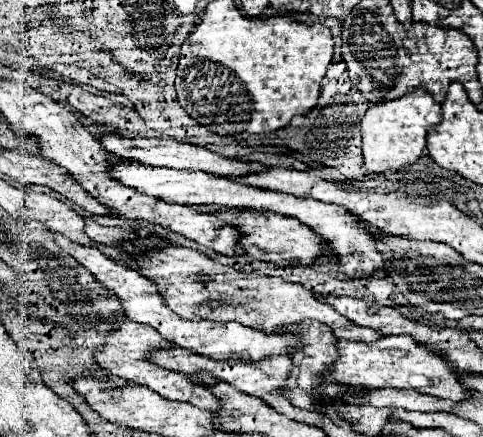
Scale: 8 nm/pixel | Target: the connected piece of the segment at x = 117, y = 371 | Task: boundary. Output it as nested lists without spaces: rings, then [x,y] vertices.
[[[124,320],[120,324],[116,324],[112,332],[108,332],[102,350],[98,350],[94,354],[94,362],[100,368],[108,370],[110,374],[114,374],[118,378],[124,378],[124,380],[130,380],[130,382],[138,382],[142,386],[148,386],[150,390],[158,392],[162,398],[178,400],[178,402],[190,402],[190,404],[194,404],[198,408],[206,408],[210,412],[218,410],[218,398],[214,398],[208,388],[194,386],[192,382],[186,380],[184,374],[178,374],[178,372],[172,372],[172,370],[154,366],[152,362],[146,362],[146,354],[150,354],[150,350],[166,348],[166,346],[170,346],[170,342],[158,338],[158,332],[156,330],[150,330],[150,326],[142,326],[138,322]]]

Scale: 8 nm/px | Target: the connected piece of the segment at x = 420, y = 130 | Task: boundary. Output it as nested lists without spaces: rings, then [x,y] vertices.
[[[414,90],[406,94],[406,98],[398,98],[394,102],[372,104],[360,122],[364,164],[376,174],[396,172],[416,164],[426,148],[430,128],[434,128],[438,122],[442,122],[442,110],[424,90]]]

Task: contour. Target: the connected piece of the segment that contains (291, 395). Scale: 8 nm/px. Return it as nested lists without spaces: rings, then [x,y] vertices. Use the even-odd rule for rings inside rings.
[[[306,320],[306,322],[298,322],[298,324],[290,324],[290,326],[282,326],[280,328],[282,334],[292,334],[302,342],[300,350],[294,350],[292,354],[288,354],[292,358],[292,372],[286,378],[282,388],[282,394],[296,406],[302,410],[314,410],[314,400],[310,398],[310,390],[322,390],[322,394],[326,394],[328,398],[332,398],[334,402],[342,402],[342,398],[338,398],[338,394],[342,390],[346,390],[346,386],[338,386],[338,384],[326,384],[322,382],[322,378],[326,376],[326,370],[332,366],[336,354],[336,336],[332,334],[332,330],[326,324],[320,324],[316,320]]]

